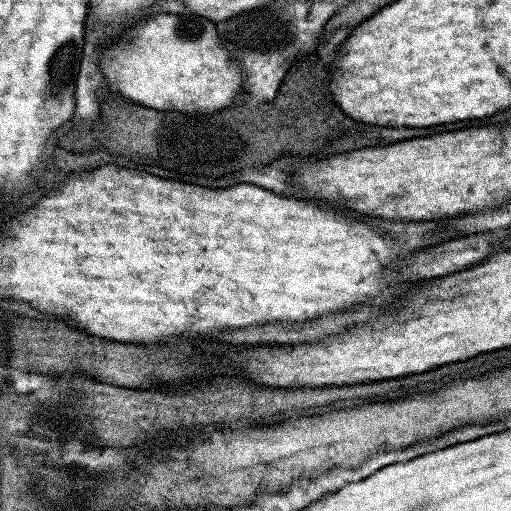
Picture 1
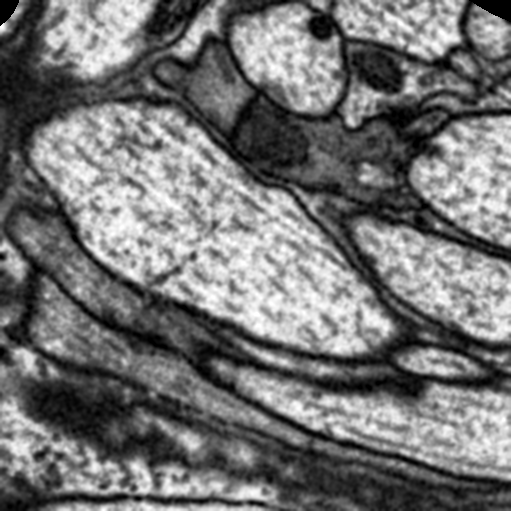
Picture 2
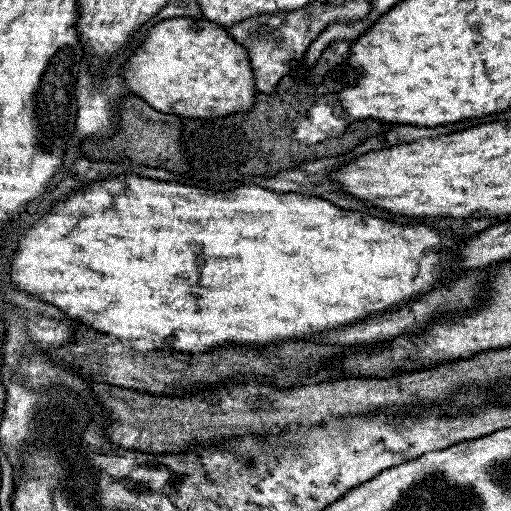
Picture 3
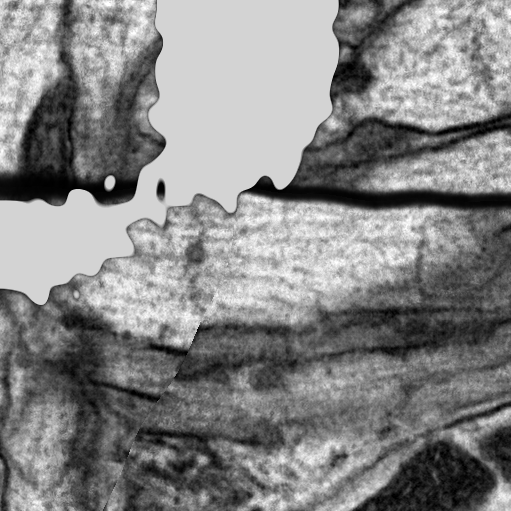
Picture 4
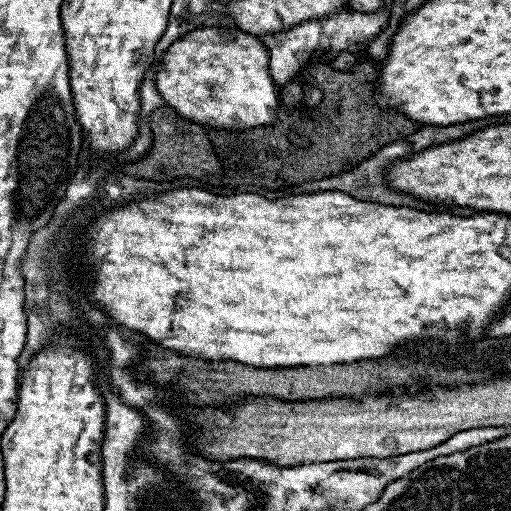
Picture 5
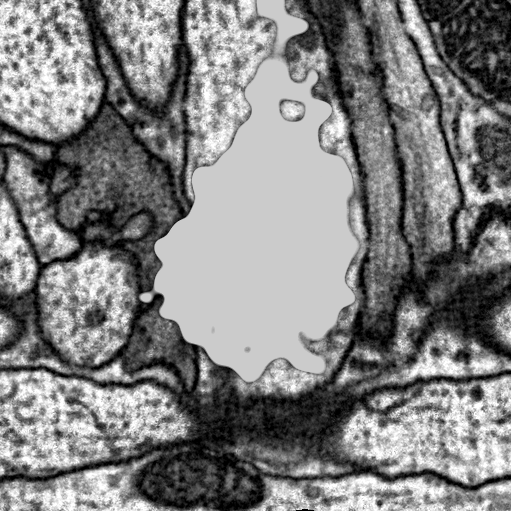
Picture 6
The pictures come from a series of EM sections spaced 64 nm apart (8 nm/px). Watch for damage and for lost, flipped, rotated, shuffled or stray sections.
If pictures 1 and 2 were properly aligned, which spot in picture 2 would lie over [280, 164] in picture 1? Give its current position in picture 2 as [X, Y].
[324, 190]

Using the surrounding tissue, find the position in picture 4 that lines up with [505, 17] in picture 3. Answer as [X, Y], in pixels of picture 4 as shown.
[509, 18]

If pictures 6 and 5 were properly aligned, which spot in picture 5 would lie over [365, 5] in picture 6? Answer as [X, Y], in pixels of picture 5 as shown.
[491, 394]

